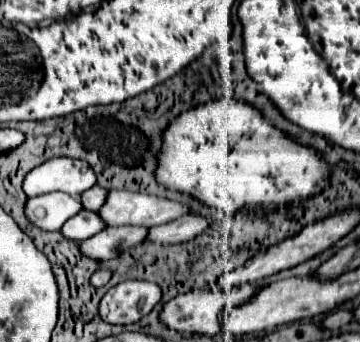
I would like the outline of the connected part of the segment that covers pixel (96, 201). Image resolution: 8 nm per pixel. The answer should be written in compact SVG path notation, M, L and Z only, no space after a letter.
M91 187L89 191L85 191L83 195L81 195L81 203L83 203L83 209L89 209L89 211L97 211L103 203L105 203L105 195L107 195L107 191L105 189L101 189L101 187Z

